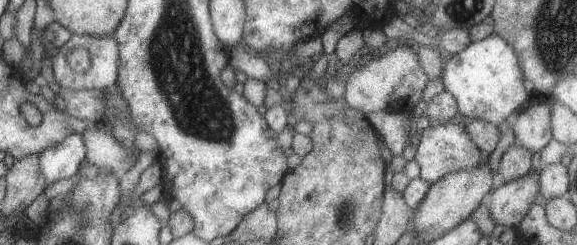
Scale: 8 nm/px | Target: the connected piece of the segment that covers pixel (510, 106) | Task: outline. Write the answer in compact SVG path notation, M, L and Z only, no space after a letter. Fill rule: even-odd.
M493 33L473 42L459 53L445 58L443 83L455 97L461 119L478 119L499 125L511 119L523 107L530 91L515 49Z

